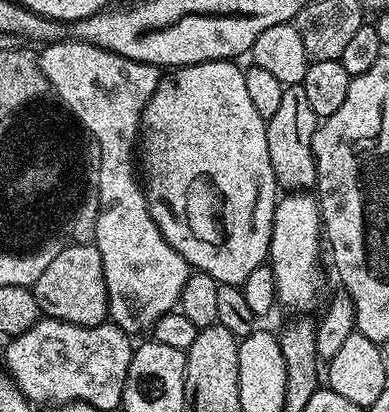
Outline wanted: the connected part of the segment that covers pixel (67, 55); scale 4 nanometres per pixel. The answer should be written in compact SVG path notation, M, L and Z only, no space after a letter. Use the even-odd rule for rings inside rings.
M73 39L45 46L38 62L52 93L62 100L63 106L73 107L98 134L102 144L103 217L98 237L92 243L100 251L100 259L104 259L109 320L131 335L153 330L164 314L178 309L178 300L192 272L184 255L160 235L160 227L156 227L146 202L143 182L136 172L142 112L162 80L163 70Z

